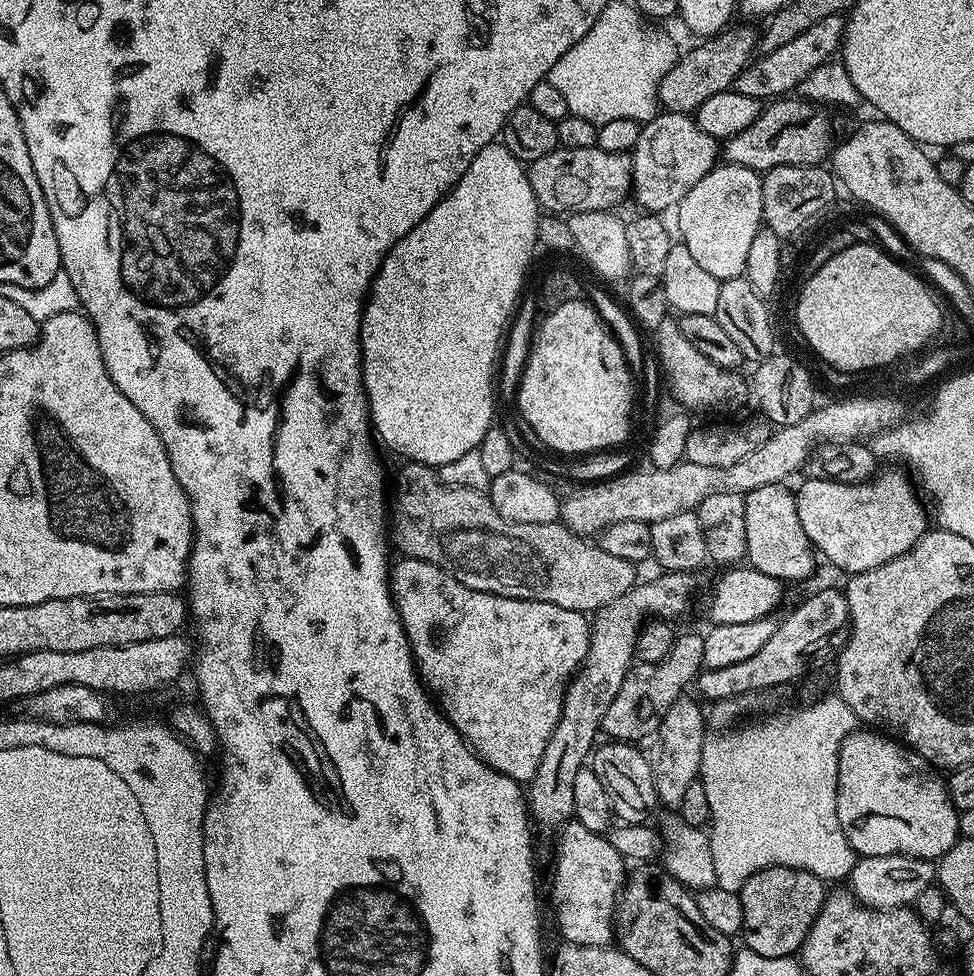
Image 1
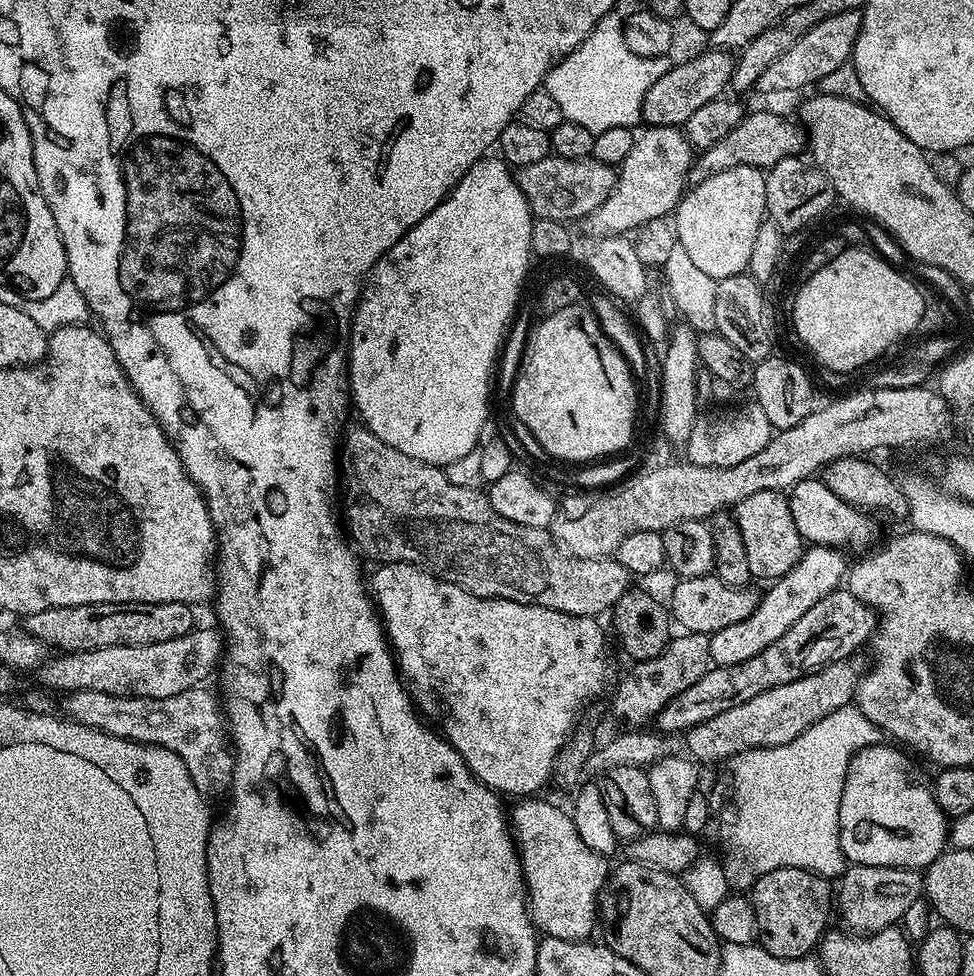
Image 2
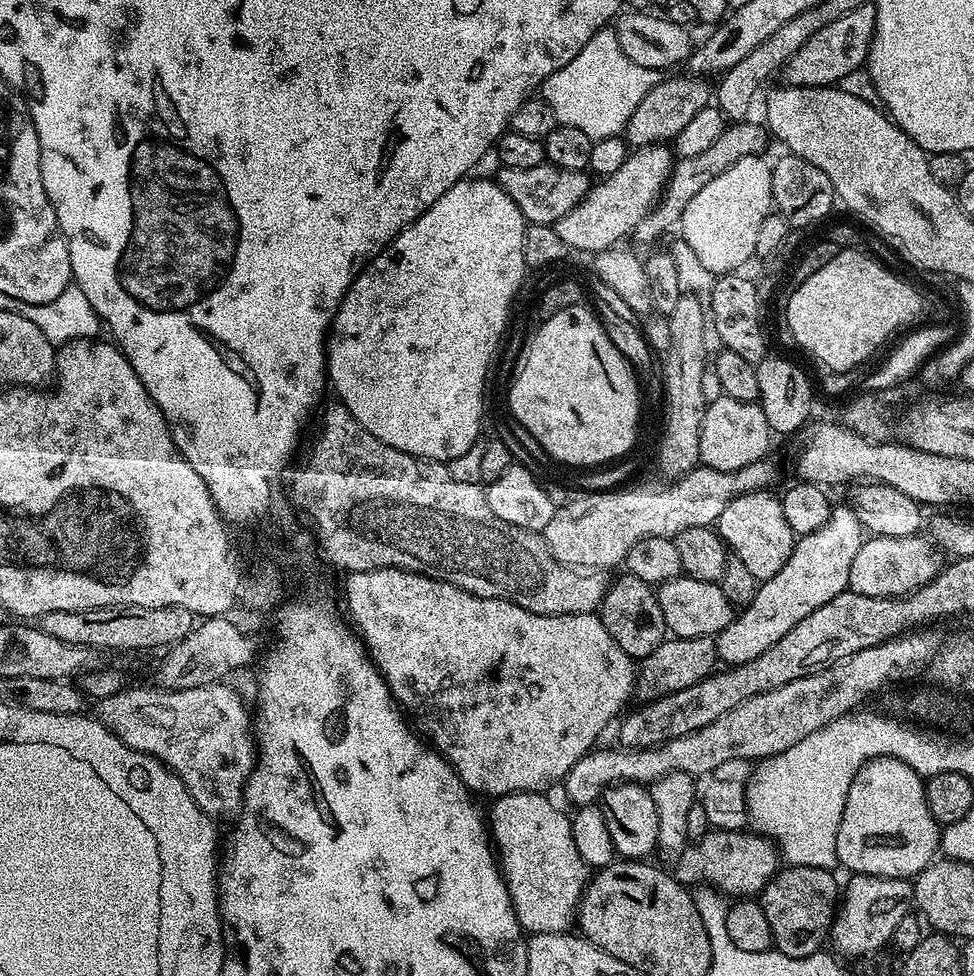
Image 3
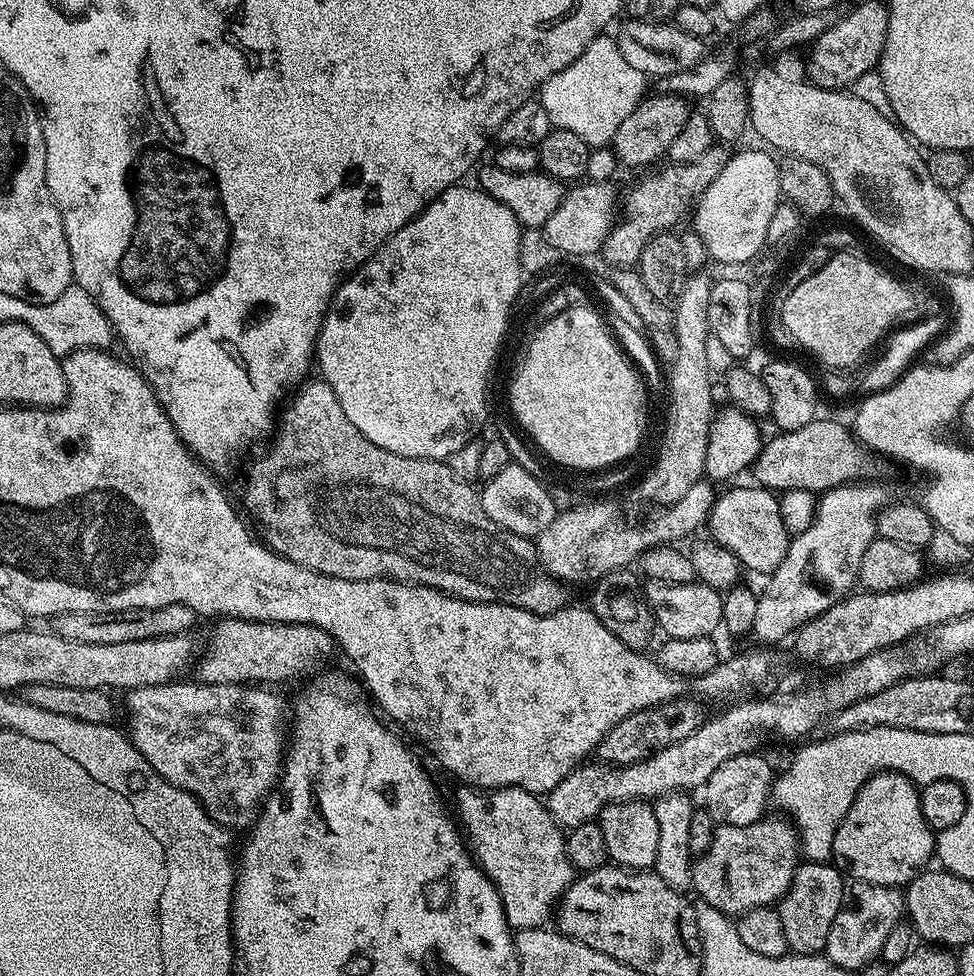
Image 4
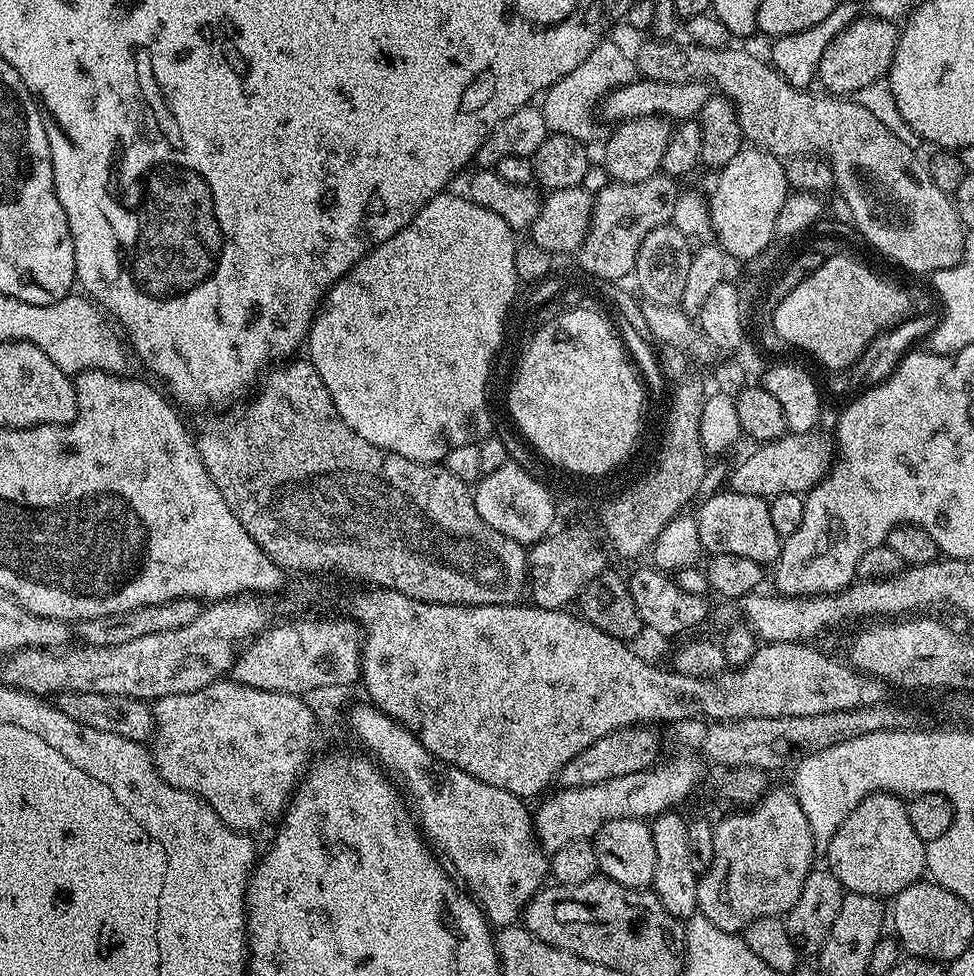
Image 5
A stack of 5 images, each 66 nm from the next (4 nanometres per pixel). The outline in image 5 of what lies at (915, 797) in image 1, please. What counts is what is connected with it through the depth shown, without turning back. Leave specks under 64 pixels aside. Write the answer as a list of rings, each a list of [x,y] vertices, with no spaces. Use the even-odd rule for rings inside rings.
[[[873,792],[838,826],[826,849],[826,868],[847,891],[891,898],[925,875],[925,851],[926,842],[910,826],[907,803],[890,792]]]

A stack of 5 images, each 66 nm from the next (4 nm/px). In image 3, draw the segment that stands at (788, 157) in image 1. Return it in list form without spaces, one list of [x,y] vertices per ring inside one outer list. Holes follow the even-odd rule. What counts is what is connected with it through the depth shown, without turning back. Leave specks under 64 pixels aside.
[[[734,122],[722,134],[718,134],[718,139],[712,143],[703,154],[694,154],[694,158],[679,157],[673,163],[672,174],[668,179],[668,184],[664,188],[663,194],[656,207],[651,208],[646,214],[646,218],[642,218],[642,222],[638,222],[634,233],[634,240],[640,244],[652,244],[659,238],[663,232],[670,228],[675,229],[683,218],[683,211],[689,205],[690,200],[694,198],[700,190],[705,189],[710,182],[714,181],[723,171],[734,166],[739,159],[747,156],[759,156],[764,152],[764,136],[766,132],[763,127],[760,128],[753,122]]]

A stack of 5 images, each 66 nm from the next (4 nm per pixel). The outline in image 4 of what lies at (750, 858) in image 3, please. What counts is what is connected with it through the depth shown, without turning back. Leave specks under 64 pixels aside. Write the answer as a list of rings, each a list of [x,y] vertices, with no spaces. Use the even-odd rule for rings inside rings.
[[[765,815],[752,825],[717,827],[710,850],[692,865],[691,887],[696,888],[701,901],[728,918],[739,918],[755,908],[779,905],[802,863],[802,849],[795,827],[776,816]]]

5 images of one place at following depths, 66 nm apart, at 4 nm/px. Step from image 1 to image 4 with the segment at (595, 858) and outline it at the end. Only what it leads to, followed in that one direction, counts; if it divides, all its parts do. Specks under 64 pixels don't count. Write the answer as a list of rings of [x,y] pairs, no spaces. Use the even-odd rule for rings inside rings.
[[[464,786],[461,789],[456,796],[455,819],[466,837],[472,859],[490,878],[500,895],[508,927],[513,930],[545,927],[553,915],[554,905],[572,885],[574,879],[574,869],[564,849],[565,833],[535,792],[527,792],[521,788],[477,790],[471,786]]]

